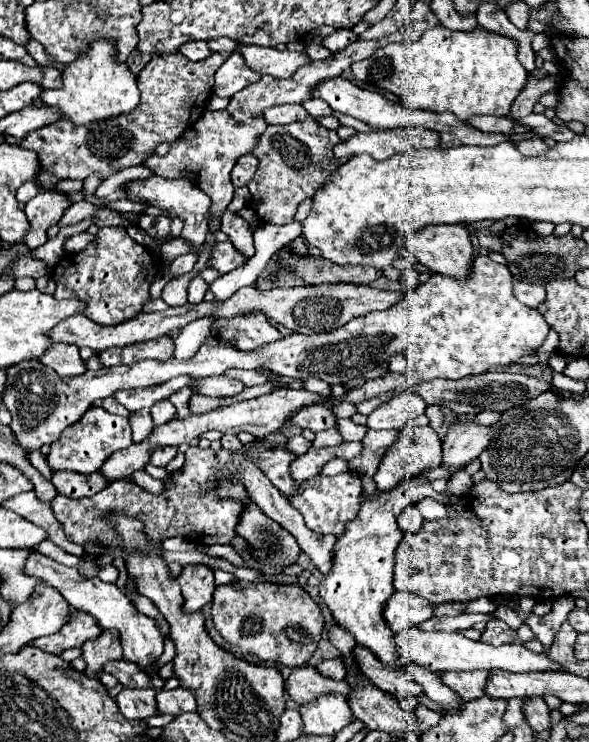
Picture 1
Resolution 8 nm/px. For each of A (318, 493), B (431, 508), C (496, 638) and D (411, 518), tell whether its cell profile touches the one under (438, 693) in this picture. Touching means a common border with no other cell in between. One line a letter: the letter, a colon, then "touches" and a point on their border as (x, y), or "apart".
A: touches (353, 518)
B: touches (432, 498)
C: apart
D: touches (399, 515)

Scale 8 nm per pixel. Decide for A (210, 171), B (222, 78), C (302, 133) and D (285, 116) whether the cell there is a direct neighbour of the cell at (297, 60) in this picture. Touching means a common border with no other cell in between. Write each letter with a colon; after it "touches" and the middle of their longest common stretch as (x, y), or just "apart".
A: touches (284, 77)
B: touches (248, 65)
C: apart
D: apart

